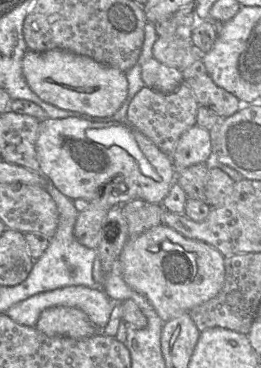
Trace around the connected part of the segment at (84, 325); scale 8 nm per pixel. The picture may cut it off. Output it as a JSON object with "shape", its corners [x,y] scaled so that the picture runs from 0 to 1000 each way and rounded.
{"shape":[[[245,832],[161,845],[134,891],[180,913],[249,913],[284,921],[337,918],[387,899],[314,842]]]}

